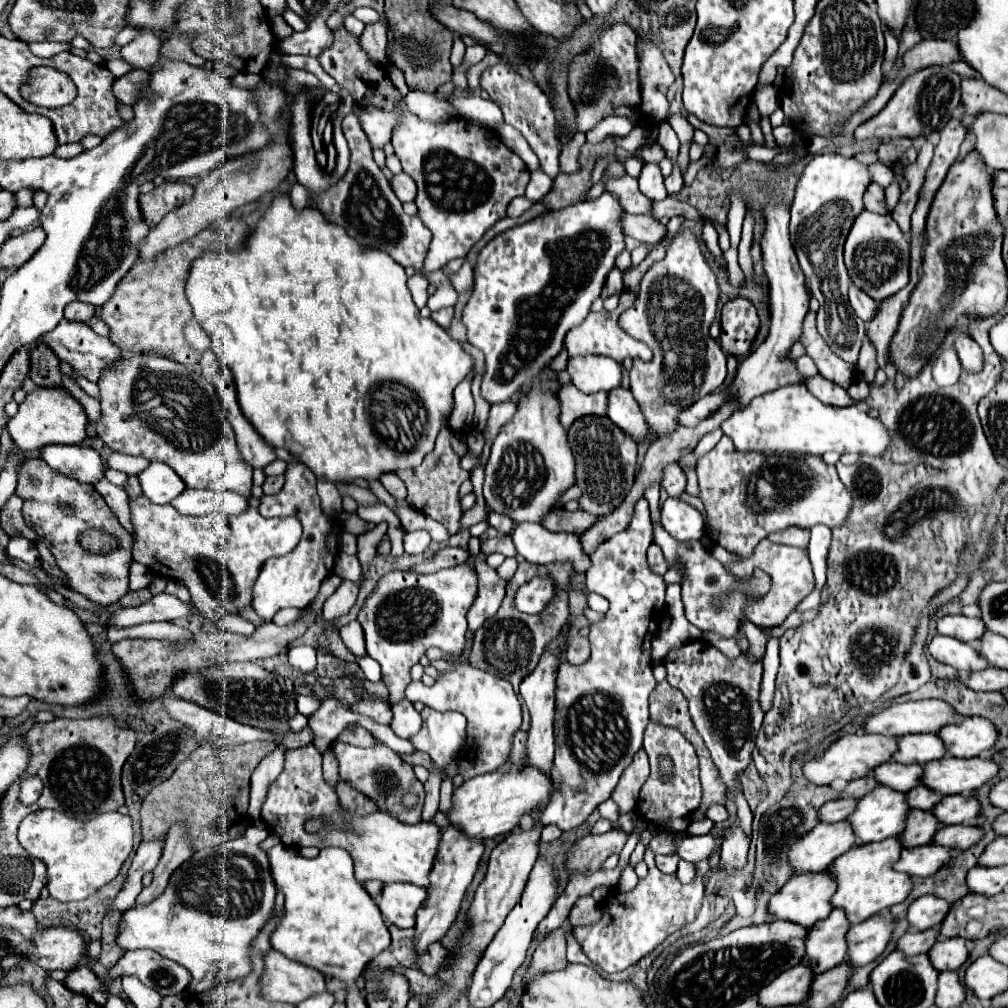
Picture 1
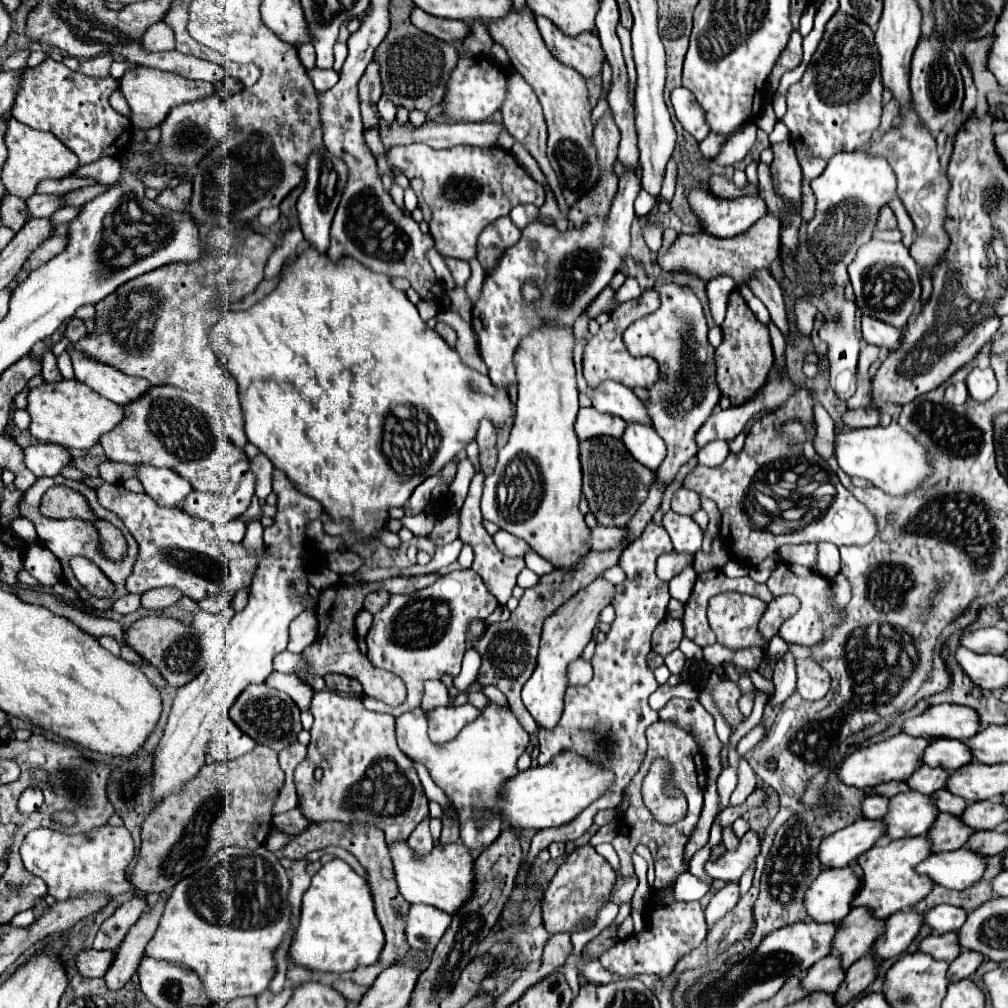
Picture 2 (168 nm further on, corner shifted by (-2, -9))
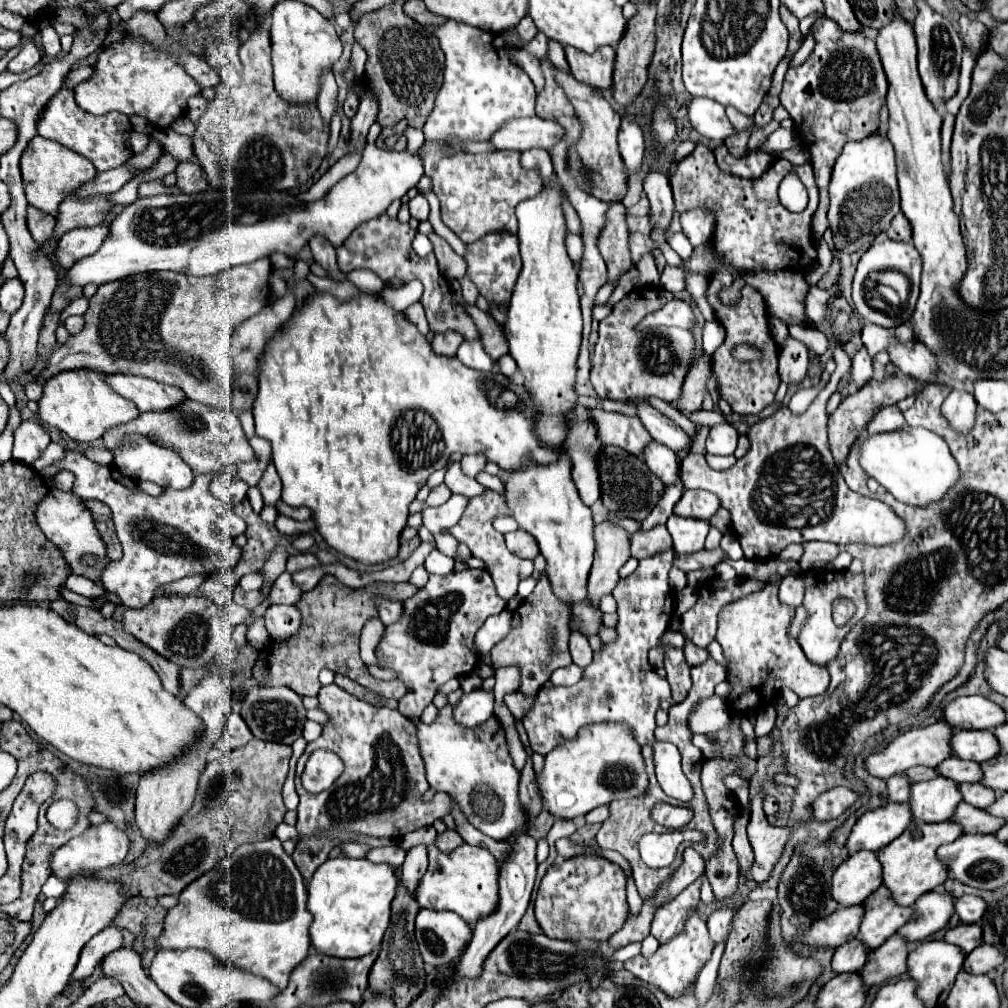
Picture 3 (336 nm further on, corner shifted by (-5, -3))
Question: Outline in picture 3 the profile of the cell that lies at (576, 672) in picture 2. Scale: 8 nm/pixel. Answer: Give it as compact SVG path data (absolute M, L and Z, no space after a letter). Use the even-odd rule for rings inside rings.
M571 664L571 666L565 666L565 668L557 668L551 674L551 682L555 686L573 686L581 680L581 676L583 676L583 668L579 668L577 664Z

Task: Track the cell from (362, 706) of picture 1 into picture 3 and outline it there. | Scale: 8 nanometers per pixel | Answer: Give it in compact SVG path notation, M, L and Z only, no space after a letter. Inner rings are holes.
M337 684L323 686L317 698L319 710L329 716L329 722L323 726L323 734L315 742L307 744L303 756L297 762L295 776L297 794L301 798L297 808L297 830L301 834L301 842L293 852L293 860L305 878L311 878L317 866L327 860L331 848L341 844L339 840L329 840L323 830L347 828L369 836L401 840L401 836L407 832L413 832L421 826L431 826L437 818L449 814L447 794L439 792L431 802L423 800L429 784L425 780L415 728L409 718L399 714L399 710L373 706L345 692ZM317 748L329 748L335 752L343 760L345 770L327 792L309 794L301 786L301 772L307 758Z

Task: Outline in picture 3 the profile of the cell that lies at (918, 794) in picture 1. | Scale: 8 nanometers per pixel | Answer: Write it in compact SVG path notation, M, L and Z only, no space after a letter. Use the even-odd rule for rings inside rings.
M959 784L959 792L967 804L973 804L975 808L987 808L993 804L997 794L981 784Z

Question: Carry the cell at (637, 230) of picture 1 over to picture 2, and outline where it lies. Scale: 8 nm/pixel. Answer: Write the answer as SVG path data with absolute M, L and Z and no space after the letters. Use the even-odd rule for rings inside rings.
M772 214L760 218L744 234L734 238L716 238L706 232L698 234L680 234L670 250L664 256L658 256L658 264L664 272L688 272L704 282L710 282L716 276L730 276L738 286L746 284L756 270L770 270L780 254L780 222Z

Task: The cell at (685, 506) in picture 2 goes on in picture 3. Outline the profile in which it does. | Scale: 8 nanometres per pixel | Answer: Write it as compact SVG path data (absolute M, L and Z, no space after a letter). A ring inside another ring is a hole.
M683 490L681 500L675 504L675 514L709 520L717 512L719 506L721 504L717 496L713 496L707 490Z

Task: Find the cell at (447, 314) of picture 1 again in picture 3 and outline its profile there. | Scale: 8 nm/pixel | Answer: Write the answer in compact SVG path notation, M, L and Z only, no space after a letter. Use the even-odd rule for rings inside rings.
M447 330L447 332L437 332L431 346L437 354L443 354L443 356L455 356L459 344L463 342L463 336L459 332L453 332L453 330Z

